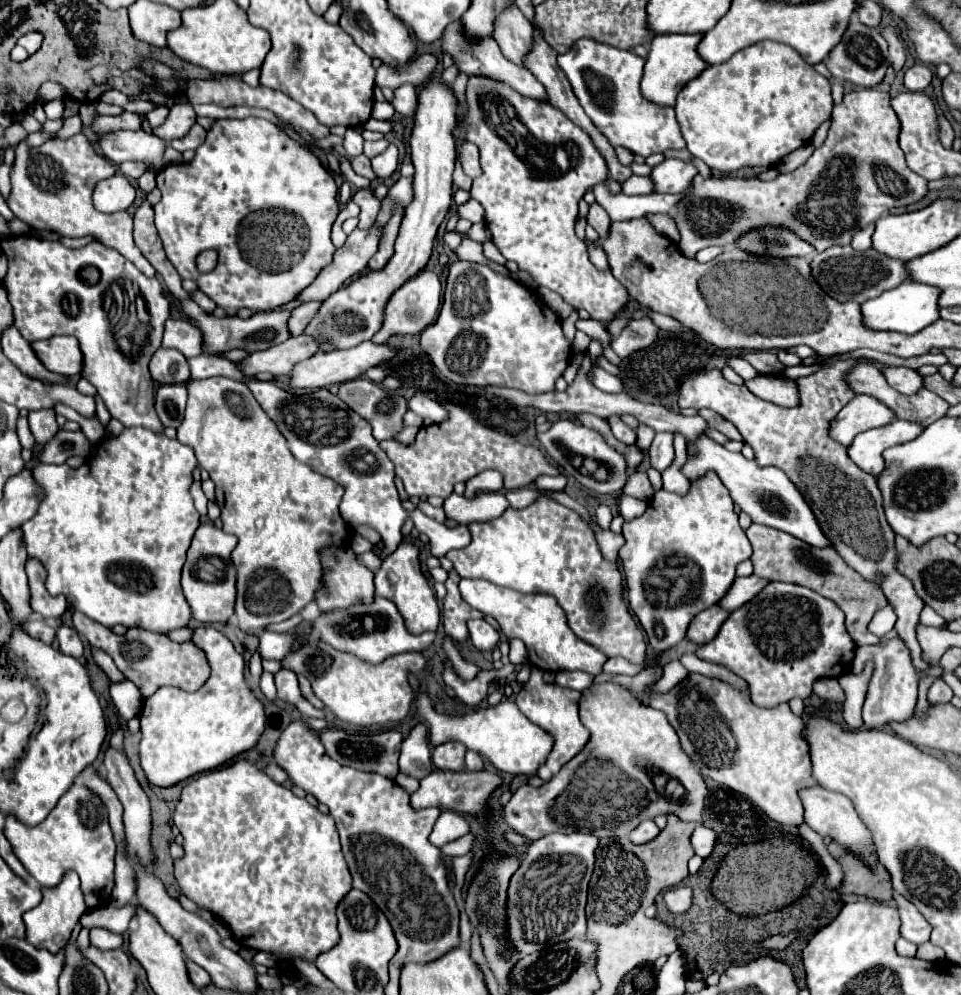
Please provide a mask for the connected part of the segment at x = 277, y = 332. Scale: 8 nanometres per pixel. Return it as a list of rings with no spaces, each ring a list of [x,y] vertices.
[[[183,299],[179,301],[181,309],[185,315],[195,317],[199,321],[199,329],[205,335],[205,351],[207,353],[223,353],[223,351],[231,351],[231,349],[247,349],[249,353],[253,351],[261,351],[273,345],[279,345],[283,341],[287,341],[291,337],[287,321],[291,317],[291,309],[281,309],[281,311],[267,311],[267,313],[255,313],[249,319],[239,319],[239,317],[225,317],[225,319],[217,319],[213,315],[207,315],[195,301],[191,299]]]

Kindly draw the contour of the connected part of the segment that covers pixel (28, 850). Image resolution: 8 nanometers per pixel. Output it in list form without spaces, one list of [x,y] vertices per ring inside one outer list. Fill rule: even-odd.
[[[73,783],[73,787],[69,787],[69,791],[59,799],[57,807],[53,809],[53,815],[49,815],[39,825],[29,827],[13,815],[7,815],[3,833],[9,839],[17,859],[43,887],[57,885],[63,873],[73,869],[81,877],[81,889],[87,901],[91,901],[91,893],[97,893],[105,899],[105,893],[111,893],[115,841],[107,823],[107,809],[103,801],[83,783]]]

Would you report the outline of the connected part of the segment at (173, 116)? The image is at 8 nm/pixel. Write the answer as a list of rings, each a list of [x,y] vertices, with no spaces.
[[[175,103],[169,111],[169,117],[163,125],[153,129],[153,135],[161,137],[163,141],[173,141],[179,137],[185,137],[187,131],[195,125],[195,111],[191,103]]]

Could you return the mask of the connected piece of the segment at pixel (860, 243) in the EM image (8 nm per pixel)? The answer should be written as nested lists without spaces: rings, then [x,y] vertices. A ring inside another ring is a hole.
[[[869,223],[869,227],[863,227],[859,233],[855,233],[851,242],[851,246],[855,251],[865,251],[865,249],[871,247],[873,227],[875,227],[875,223]]]

